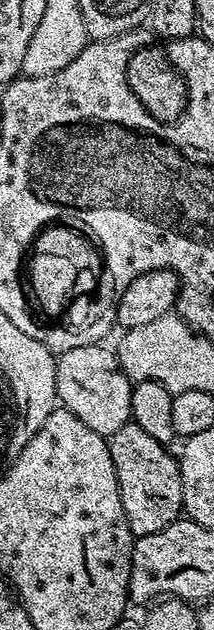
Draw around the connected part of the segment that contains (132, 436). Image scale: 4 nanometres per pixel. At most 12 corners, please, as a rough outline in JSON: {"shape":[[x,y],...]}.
{"shape":[[134,421],[108,441],[143,538],[183,513],[178,458]]}

